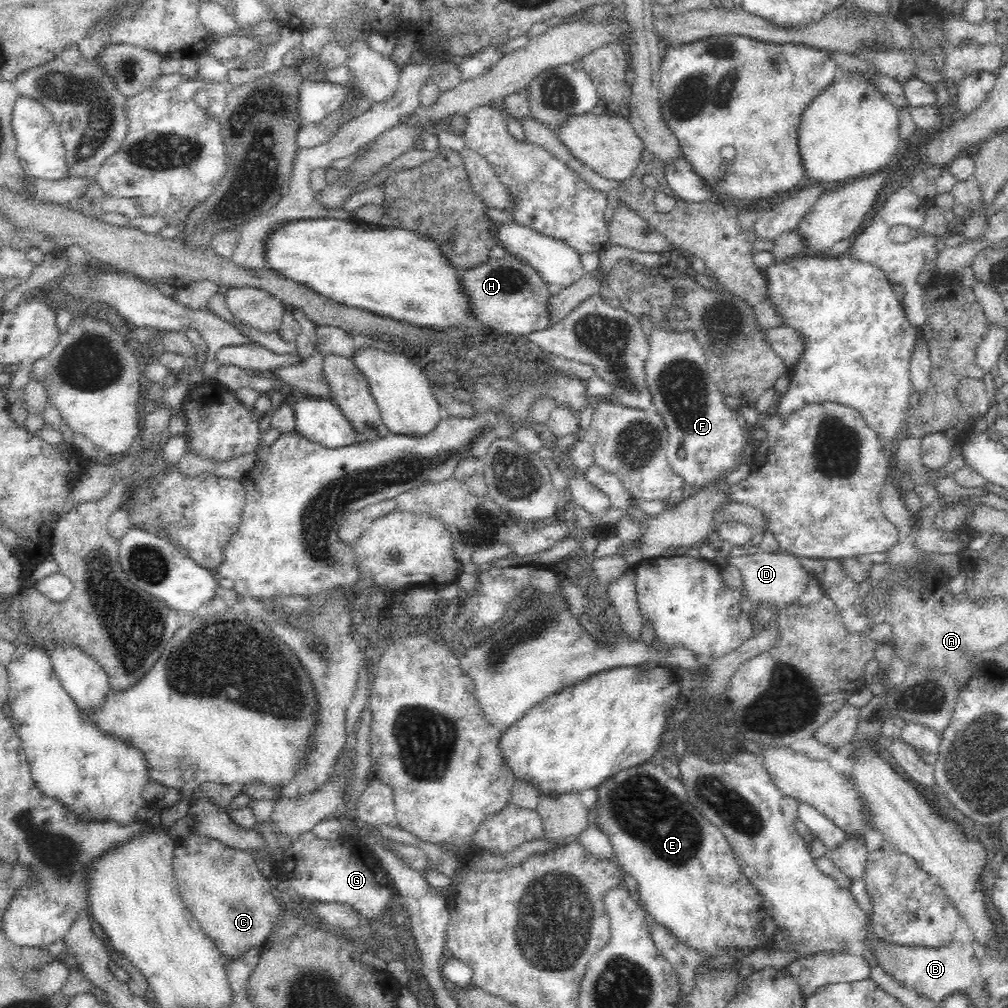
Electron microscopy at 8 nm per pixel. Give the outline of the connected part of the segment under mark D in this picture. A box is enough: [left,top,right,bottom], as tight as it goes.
[722,551,814,609]

